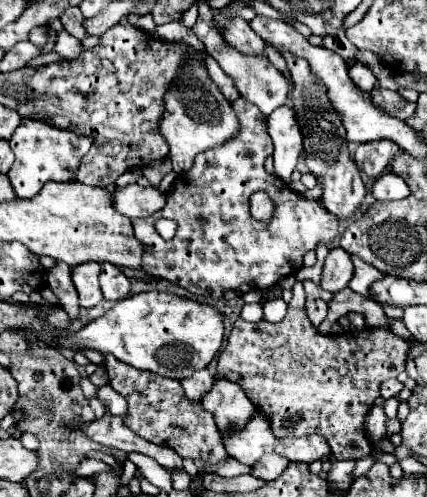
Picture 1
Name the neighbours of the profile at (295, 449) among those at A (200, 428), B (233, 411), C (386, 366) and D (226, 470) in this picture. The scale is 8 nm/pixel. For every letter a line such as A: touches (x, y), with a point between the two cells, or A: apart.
A: apart
B: apart
C: touches (311, 435)
D: apart

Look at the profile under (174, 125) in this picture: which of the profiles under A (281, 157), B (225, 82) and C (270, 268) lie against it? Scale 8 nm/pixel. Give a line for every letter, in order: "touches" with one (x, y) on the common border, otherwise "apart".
A: apart
B: touches (217, 86)
C: touches (220, 144)

